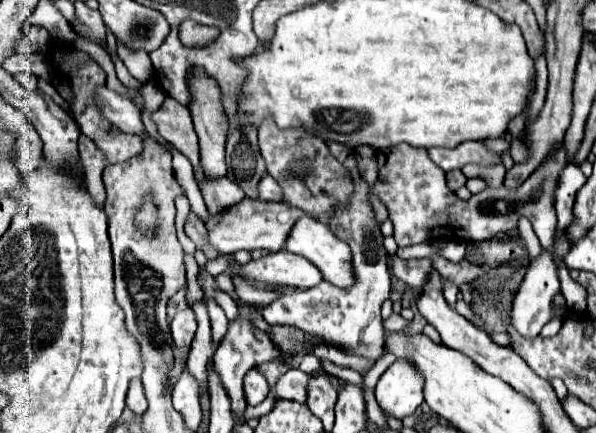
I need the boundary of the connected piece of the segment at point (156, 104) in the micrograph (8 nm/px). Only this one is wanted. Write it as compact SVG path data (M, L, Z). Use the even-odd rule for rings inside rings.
M149 81L149 83L143 85L141 95L143 95L143 123L145 123L147 133L149 133L155 141L159 141L161 145L171 145L169 141L165 141L165 139L157 133L157 125L155 125L153 119L151 119L151 113L157 111L157 109L161 107L161 103L165 101L165 97L167 97L165 91L163 91L155 81Z

